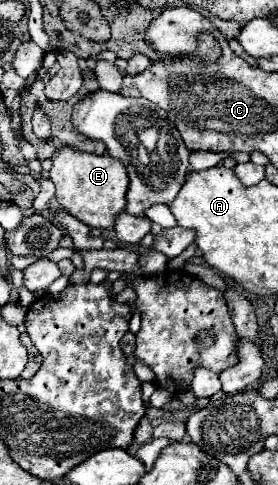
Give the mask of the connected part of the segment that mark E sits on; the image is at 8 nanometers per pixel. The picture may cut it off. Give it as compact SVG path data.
M64 146L52 154L50 180L56 184L56 200L74 218L82 220L90 228L112 228L114 218L124 210L124 196L128 190L128 176L124 164L108 154L88 154L76 148Z

